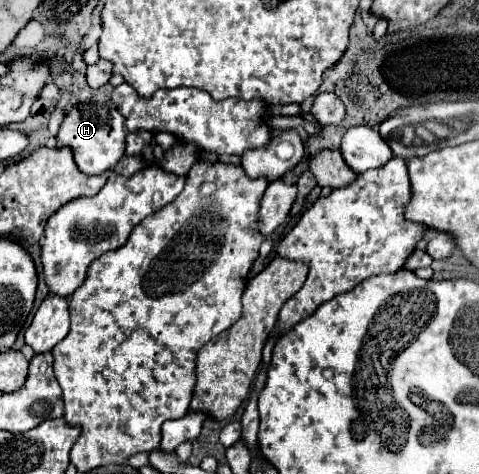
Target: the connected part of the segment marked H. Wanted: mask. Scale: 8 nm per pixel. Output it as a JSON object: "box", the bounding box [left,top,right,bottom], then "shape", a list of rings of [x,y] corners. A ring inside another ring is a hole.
{"box":[56,101,126,175],"shape":[[[112,101],[80,103],[64,117],[60,131],[56,135],[56,141],[58,141],[58,147],[70,147],[74,151],[76,165],[82,173],[100,175],[108,169],[114,169],[114,165],[124,155],[124,147],[126,147],[124,119]]]}

